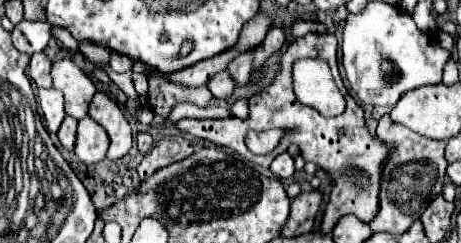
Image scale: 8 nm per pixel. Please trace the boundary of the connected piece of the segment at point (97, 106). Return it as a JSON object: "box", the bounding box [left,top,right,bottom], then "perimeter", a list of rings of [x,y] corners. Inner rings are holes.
{"box":[88,93,132,161],"perimeter":[[[96,93],[90,103],[88,115],[98,121],[110,137],[110,149],[106,157],[110,161],[124,157],[132,147],[132,129],[120,107],[106,93]]]}

